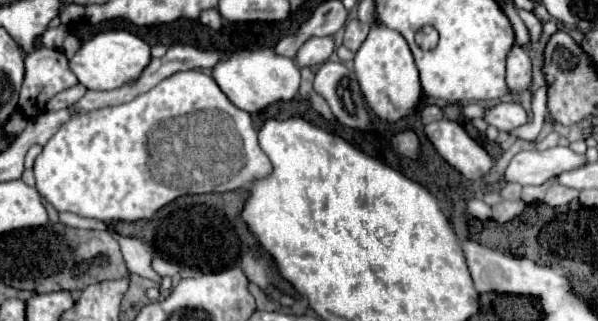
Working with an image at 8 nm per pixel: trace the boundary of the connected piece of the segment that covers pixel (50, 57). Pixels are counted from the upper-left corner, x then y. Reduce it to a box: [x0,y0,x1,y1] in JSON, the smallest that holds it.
[25,49,79,99]

